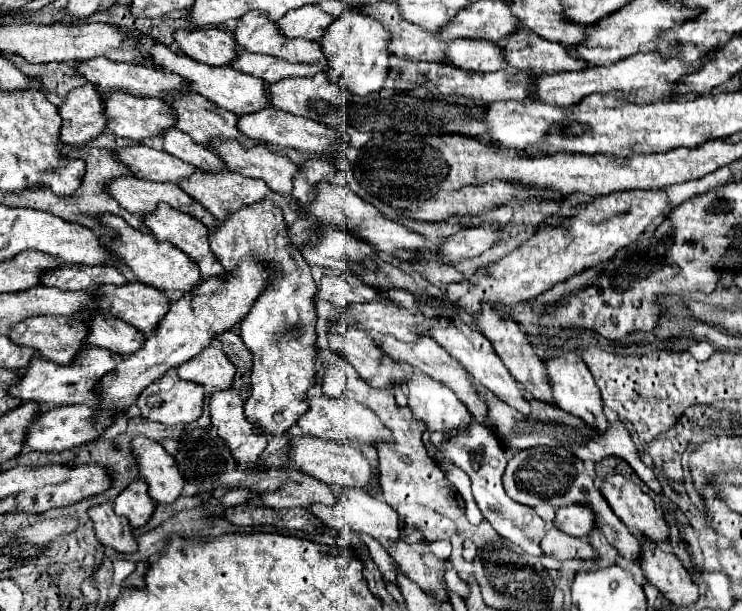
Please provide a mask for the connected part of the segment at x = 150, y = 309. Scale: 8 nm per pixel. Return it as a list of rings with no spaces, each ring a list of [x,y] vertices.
[[[129,282],[123,286],[103,284],[93,294],[99,310],[135,326],[145,336],[149,336],[157,328],[157,324],[169,310],[165,294],[141,282]]]

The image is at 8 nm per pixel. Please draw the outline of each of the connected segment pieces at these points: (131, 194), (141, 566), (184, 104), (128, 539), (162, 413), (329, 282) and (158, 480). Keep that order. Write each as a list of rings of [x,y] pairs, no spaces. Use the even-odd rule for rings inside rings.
[[[117,178],[109,184],[111,196],[129,210],[131,214],[145,214],[147,210],[155,210],[157,204],[165,202],[171,208],[177,208],[181,212],[187,212],[195,218],[199,218],[209,230],[215,230],[215,222],[219,222],[215,216],[207,214],[199,202],[189,198],[187,192],[183,192],[179,186],[171,186],[171,182],[149,182],[141,178]]]
[[[139,562],[139,564],[137,564],[137,570],[135,570],[121,586],[143,586],[143,574],[145,574],[145,568],[147,568],[147,562]]]
[[[175,94],[173,100],[169,100],[173,110],[177,112],[177,128],[187,132],[193,142],[199,142],[201,146],[211,148],[215,140],[237,140],[243,148],[251,146],[267,146],[265,142],[255,142],[237,128],[237,114],[231,114],[227,110],[219,110],[213,102],[207,102],[207,98],[199,94]]]
[[[111,504],[91,506],[91,510],[87,510],[87,514],[93,522],[95,536],[103,546],[109,546],[117,552],[127,552],[127,554],[137,550],[131,524],[127,522],[127,518],[115,514]]]
[[[171,368],[161,380],[147,386],[137,398],[141,416],[167,424],[187,424],[201,416],[205,390],[195,382],[181,380]]]
[[[325,274],[325,276],[321,276],[317,296],[321,300],[331,302],[339,310],[343,310],[347,306],[353,306],[353,304],[359,304],[359,302],[365,302],[365,298],[355,294],[353,288],[349,286],[349,282],[341,274],[331,274],[331,276]]]
[[[135,438],[135,442],[131,442],[131,454],[135,454],[135,464],[139,474],[145,478],[147,486],[149,486],[149,496],[155,502],[173,502],[181,490],[183,490],[183,476],[179,474],[179,470],[175,468],[175,460],[169,452],[165,452],[165,448],[149,438]]]

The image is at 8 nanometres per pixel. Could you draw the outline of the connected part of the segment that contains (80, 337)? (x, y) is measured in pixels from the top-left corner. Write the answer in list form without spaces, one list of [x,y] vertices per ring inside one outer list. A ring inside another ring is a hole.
[[[35,316],[35,318],[25,318],[23,322],[17,322],[9,330],[11,342],[19,346],[29,346],[39,352],[39,356],[53,360],[55,364],[69,364],[73,362],[75,354],[83,348],[85,338],[87,338],[87,326],[75,318],[51,318],[51,316]]]

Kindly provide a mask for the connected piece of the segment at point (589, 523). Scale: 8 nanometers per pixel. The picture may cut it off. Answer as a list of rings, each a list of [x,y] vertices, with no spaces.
[[[573,504],[573,506],[565,506],[565,508],[557,508],[553,526],[569,536],[583,538],[595,528],[595,518],[593,518],[591,510],[587,510],[585,506]]]

